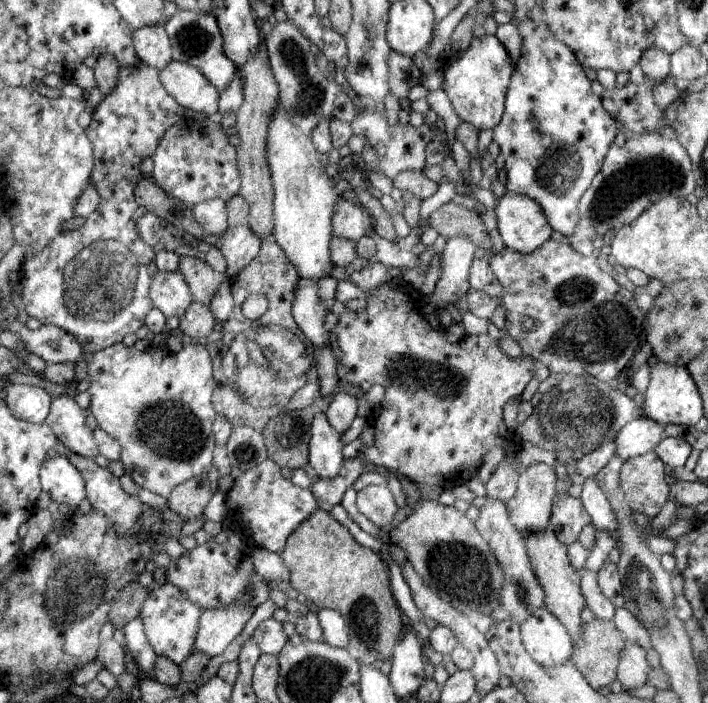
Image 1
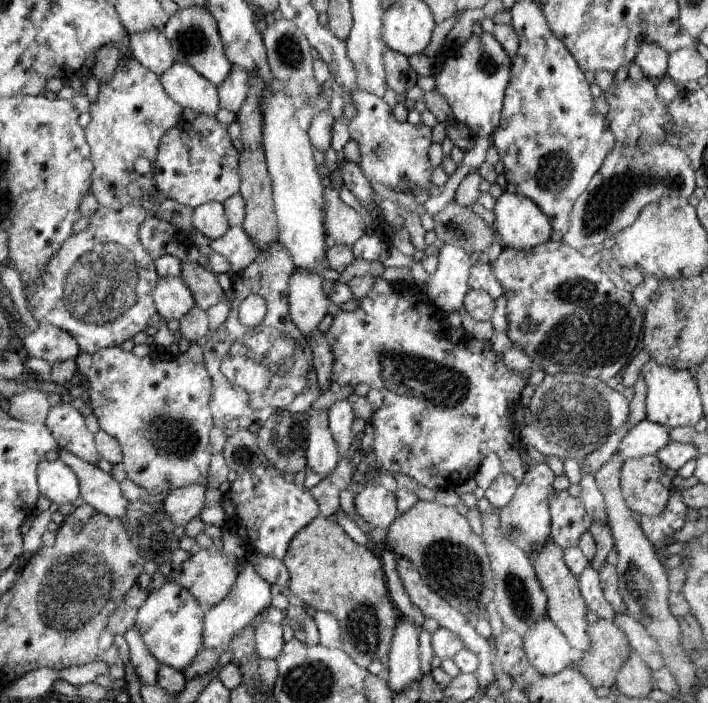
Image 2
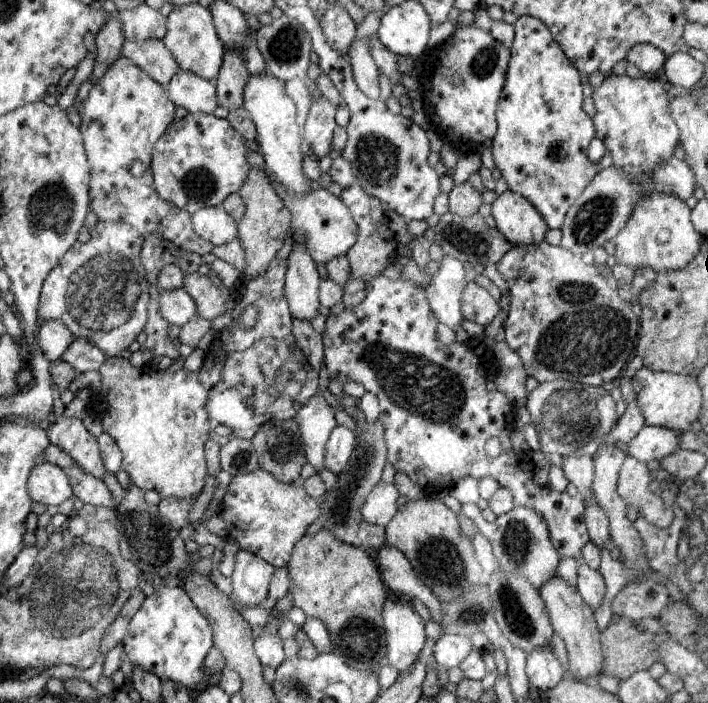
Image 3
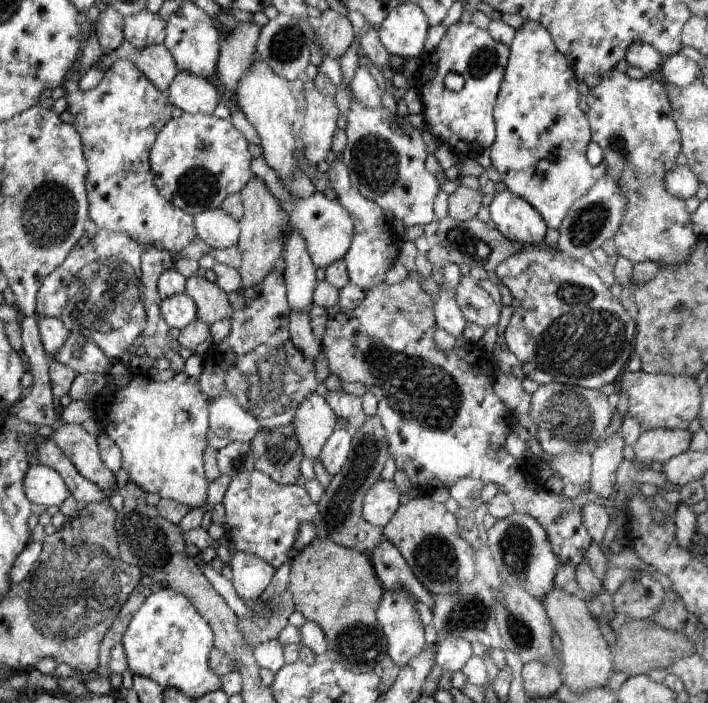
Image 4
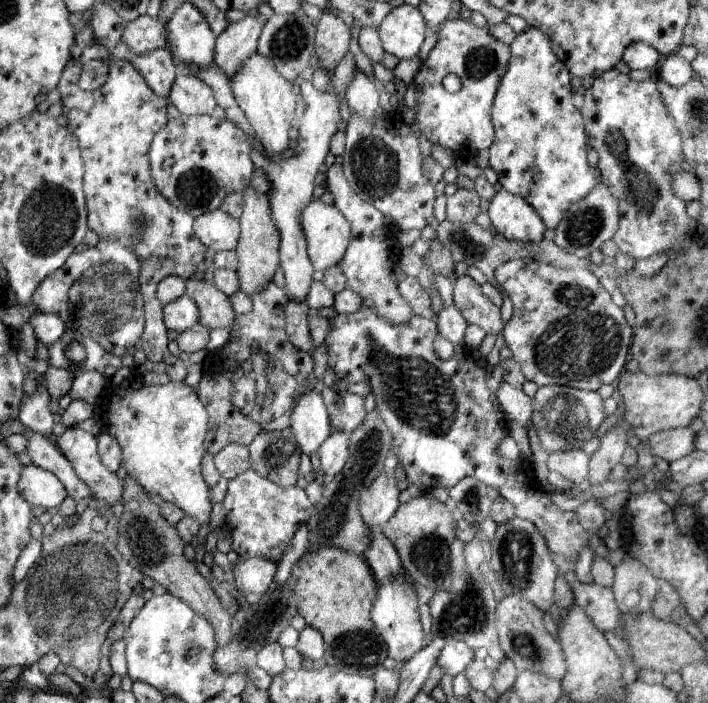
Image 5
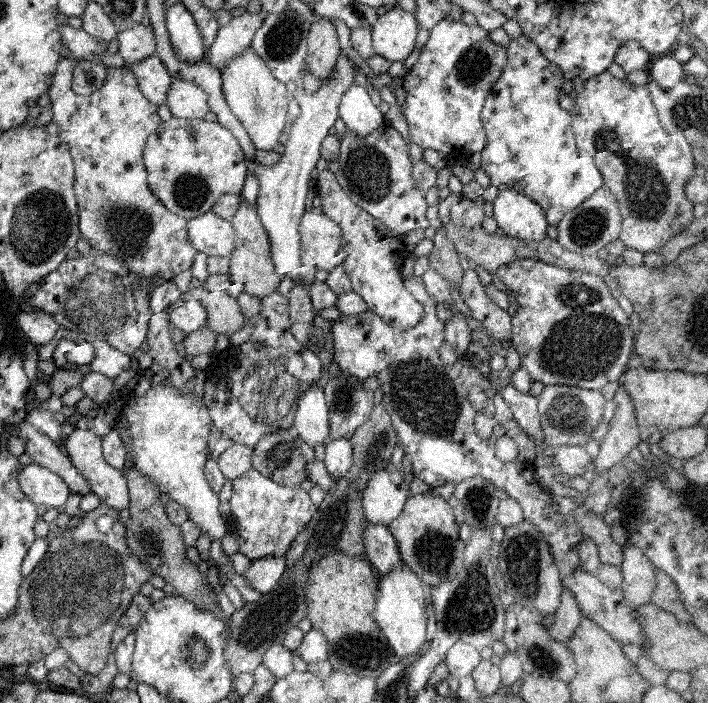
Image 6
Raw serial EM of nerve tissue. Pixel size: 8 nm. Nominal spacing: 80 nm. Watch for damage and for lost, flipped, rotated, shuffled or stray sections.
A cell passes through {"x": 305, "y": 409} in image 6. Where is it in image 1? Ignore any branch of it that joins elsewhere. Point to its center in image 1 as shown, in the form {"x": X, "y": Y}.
{"x": 326, "y": 446}

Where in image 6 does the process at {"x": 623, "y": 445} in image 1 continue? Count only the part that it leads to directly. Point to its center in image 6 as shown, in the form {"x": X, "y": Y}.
{"x": 684, "y": 444}

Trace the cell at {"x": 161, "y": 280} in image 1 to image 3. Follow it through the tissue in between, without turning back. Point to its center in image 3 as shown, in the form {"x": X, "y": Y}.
{"x": 177, "y": 306}

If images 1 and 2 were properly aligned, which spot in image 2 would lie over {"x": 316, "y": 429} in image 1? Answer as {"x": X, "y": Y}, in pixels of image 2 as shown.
{"x": 316, "y": 429}

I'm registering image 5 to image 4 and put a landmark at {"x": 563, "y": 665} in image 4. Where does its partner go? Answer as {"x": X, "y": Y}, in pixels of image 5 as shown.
{"x": 563, "y": 665}

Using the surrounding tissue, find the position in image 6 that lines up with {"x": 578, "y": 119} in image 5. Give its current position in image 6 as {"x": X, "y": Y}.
{"x": 572, "y": 121}

